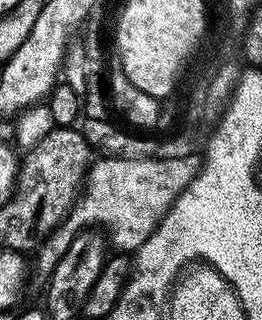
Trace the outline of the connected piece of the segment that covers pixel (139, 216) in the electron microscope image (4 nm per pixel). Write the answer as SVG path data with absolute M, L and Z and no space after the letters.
M199 154L165 159L110 159L100 157L89 166L84 177L82 194L73 203L68 216L46 236L34 252L34 271L47 277L54 273L54 265L62 261L62 253L70 249L70 241L82 231L99 229L117 252L134 253L158 229L162 217L174 201L194 182L202 170Z

